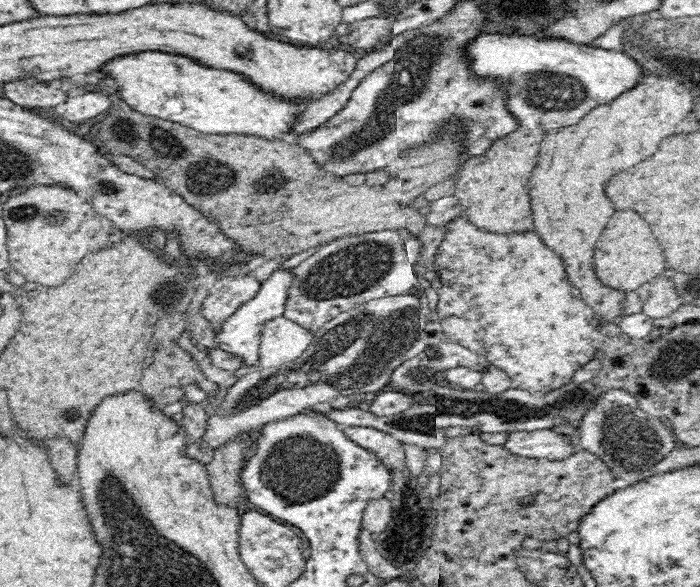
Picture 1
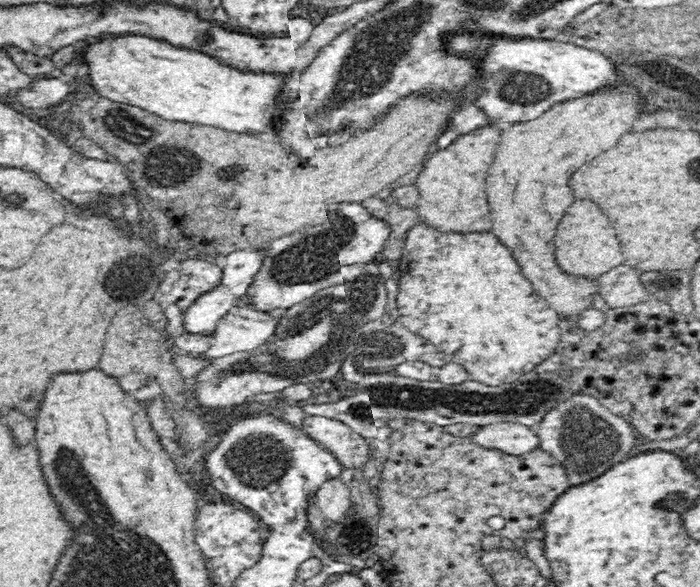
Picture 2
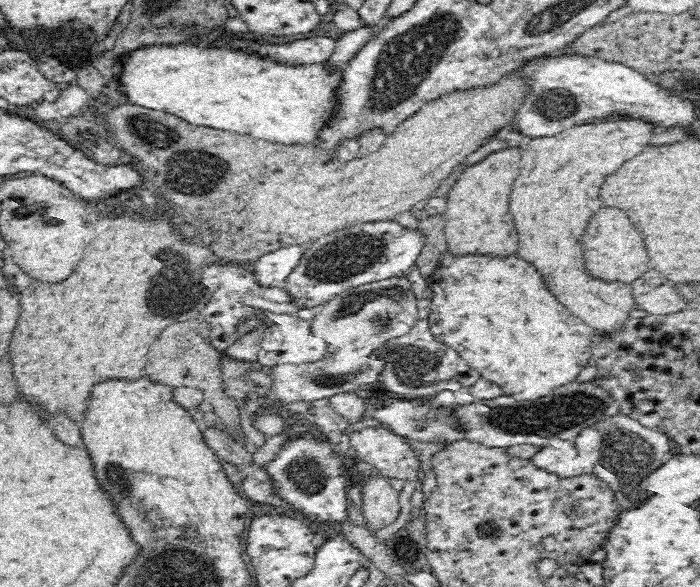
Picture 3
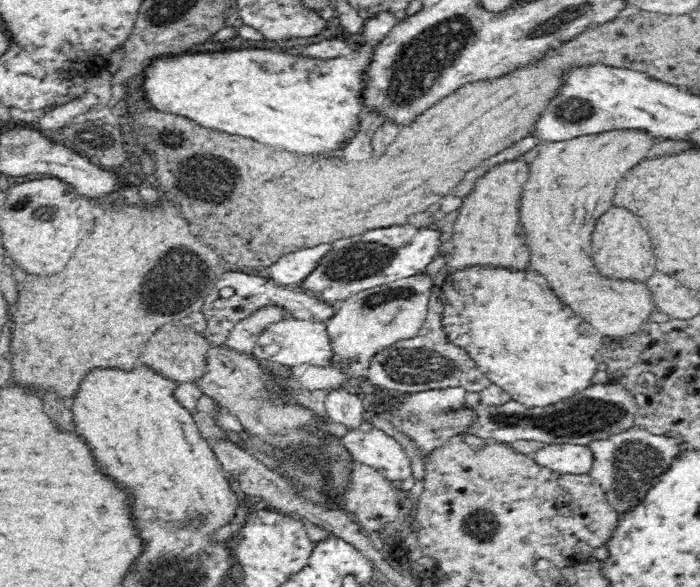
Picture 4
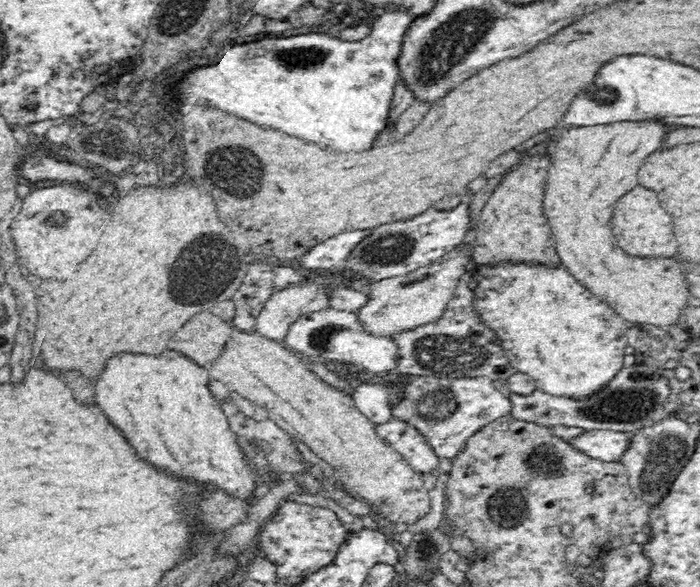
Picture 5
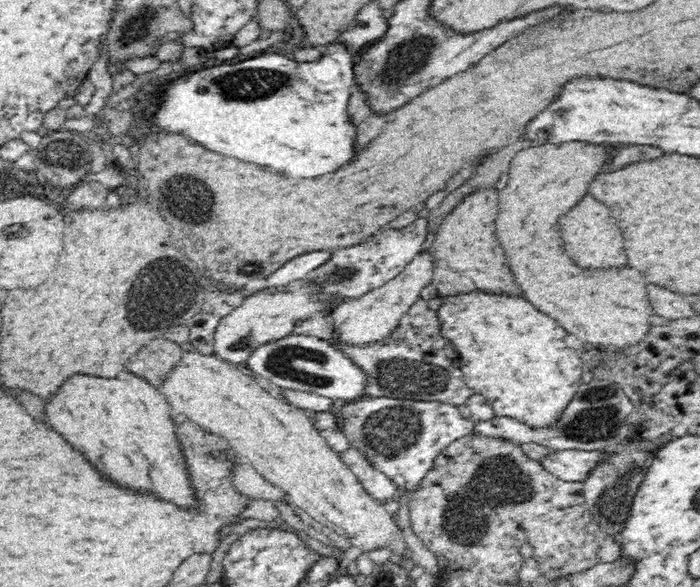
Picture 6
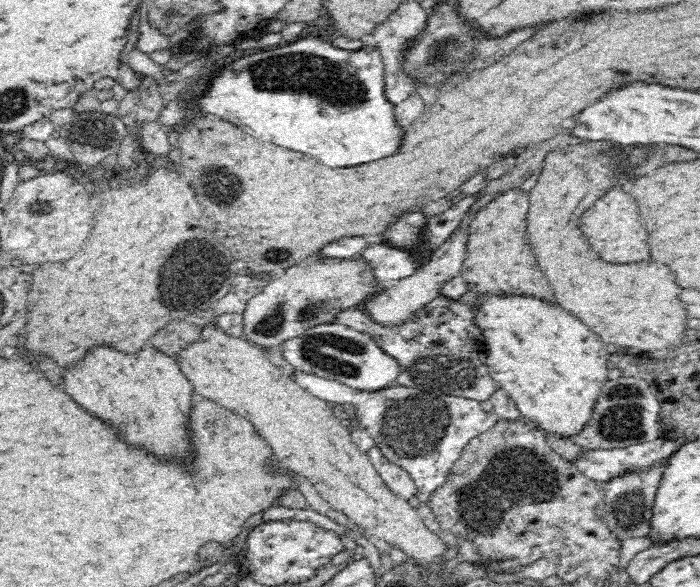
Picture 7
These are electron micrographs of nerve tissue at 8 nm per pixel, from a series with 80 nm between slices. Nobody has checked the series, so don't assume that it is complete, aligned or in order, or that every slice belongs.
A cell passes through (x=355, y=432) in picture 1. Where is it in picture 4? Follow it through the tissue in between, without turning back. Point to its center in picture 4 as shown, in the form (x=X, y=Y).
(x=370, y=445)

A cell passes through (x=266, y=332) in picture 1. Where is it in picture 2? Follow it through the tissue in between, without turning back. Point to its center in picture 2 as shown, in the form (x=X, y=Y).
(x=243, y=330)

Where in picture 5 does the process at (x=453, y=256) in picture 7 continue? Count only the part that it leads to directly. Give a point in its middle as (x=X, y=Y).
(x=403, y=303)

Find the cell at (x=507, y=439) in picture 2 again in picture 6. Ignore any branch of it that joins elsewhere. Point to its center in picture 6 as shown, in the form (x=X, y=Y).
(x=571, y=466)

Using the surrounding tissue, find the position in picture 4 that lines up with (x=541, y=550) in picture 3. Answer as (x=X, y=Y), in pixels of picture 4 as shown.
(x=533, y=546)

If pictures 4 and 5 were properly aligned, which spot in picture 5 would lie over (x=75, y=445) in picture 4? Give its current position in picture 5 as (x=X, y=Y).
(x=101, y=437)

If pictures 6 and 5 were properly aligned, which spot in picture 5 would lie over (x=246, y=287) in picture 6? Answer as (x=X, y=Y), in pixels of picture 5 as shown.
(x=294, y=262)

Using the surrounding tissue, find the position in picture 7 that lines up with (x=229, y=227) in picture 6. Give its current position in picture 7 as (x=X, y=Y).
(x=256, y=212)

